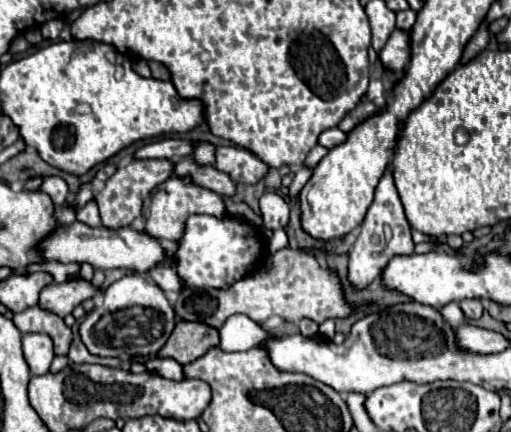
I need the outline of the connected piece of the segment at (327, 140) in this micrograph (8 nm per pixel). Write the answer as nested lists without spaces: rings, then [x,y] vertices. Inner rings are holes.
[[[329,128],[327,132],[321,132],[321,134],[319,134],[319,140],[317,140],[317,142],[319,142],[321,146],[325,146],[325,148],[333,148],[333,146],[345,142],[345,138],[347,138],[347,134],[341,132],[339,128]]]

